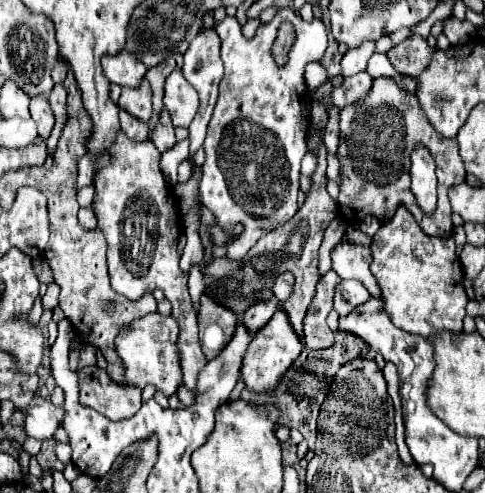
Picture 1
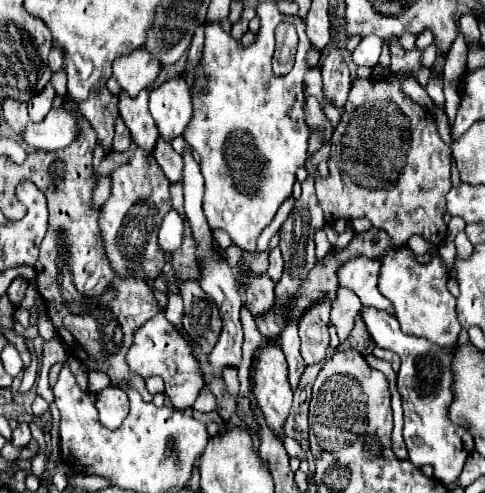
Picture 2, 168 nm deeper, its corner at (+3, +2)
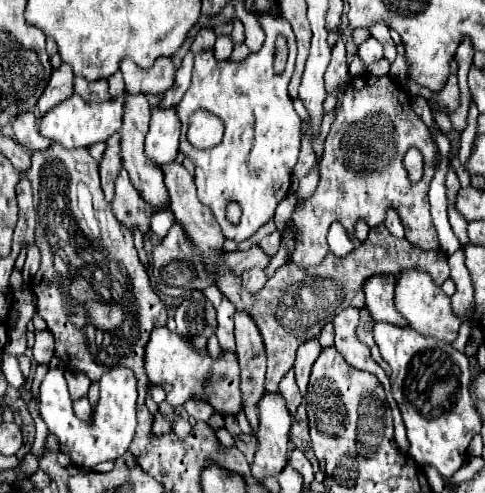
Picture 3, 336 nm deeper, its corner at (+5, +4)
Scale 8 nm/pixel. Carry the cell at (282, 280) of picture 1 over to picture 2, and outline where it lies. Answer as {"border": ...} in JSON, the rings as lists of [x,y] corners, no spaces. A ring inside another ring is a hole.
{"border":[[[273,248],[269,252],[269,270],[267,270],[267,276],[277,284],[283,276],[283,258],[281,258],[281,252],[279,248]]]}

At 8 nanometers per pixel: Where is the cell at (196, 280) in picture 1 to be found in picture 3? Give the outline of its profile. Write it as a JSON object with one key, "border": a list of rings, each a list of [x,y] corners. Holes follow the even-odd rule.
{"border":[[[155,212],[149,222],[151,222],[151,230],[159,238],[163,238],[169,232],[169,226],[173,226],[173,214],[171,212]]]}

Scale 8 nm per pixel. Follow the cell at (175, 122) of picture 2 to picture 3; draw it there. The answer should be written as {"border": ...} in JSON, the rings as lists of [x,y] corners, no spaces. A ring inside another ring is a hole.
{"border":[[[151,108],[151,128],[145,138],[145,156],[155,166],[167,166],[179,152],[179,118],[173,110]]]}

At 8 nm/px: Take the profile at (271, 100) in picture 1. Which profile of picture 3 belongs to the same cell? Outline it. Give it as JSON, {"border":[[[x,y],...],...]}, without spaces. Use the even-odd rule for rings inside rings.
{"border":[[[255,14],[265,30],[265,44],[259,52],[249,54],[243,62],[217,62],[213,52],[199,52],[195,56],[191,86],[185,98],[175,106],[181,120],[181,146],[179,150],[193,160],[197,186],[197,198],[213,212],[225,238],[243,242],[251,238],[267,220],[273,218],[275,206],[287,196],[291,186],[291,172],[299,156],[299,126],[301,118],[293,108],[293,100],[287,94],[287,84],[293,74],[297,46],[289,22],[269,14]],[[277,36],[289,38],[289,60],[283,74],[275,74],[275,40]],[[195,110],[207,110],[219,116],[225,124],[223,142],[211,150],[197,150],[187,142],[189,116]],[[235,200],[243,208],[241,222],[229,224],[225,218],[227,204]]]}

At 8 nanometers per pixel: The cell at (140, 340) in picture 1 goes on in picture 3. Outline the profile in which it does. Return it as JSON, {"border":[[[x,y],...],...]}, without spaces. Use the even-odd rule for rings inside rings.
{"border":[[[157,328],[151,334],[151,340],[145,350],[145,372],[153,384],[161,386],[167,392],[167,402],[175,408],[185,404],[189,398],[201,398],[211,404],[211,408],[223,416],[237,416],[243,412],[243,400],[239,390],[239,364],[237,354],[223,350],[217,362],[209,354],[197,354],[197,350],[187,348],[187,344],[167,328]]]}

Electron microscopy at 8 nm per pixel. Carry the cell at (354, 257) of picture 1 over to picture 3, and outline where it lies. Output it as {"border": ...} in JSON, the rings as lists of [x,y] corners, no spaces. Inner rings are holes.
{"border":[[[375,276],[365,282],[365,306],[371,312],[375,322],[389,322],[395,326],[407,326],[405,318],[393,304],[395,296],[395,282],[397,278],[393,276]]]}

